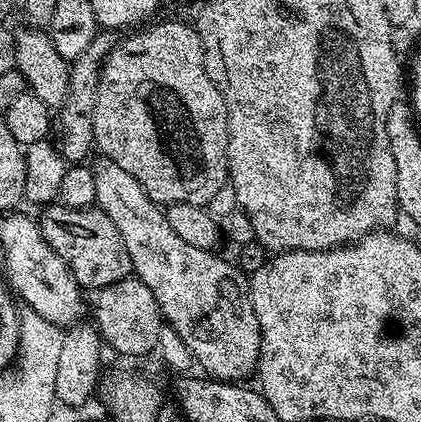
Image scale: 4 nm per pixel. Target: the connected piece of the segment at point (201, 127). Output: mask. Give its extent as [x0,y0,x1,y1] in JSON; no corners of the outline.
[93,20,229,206]

